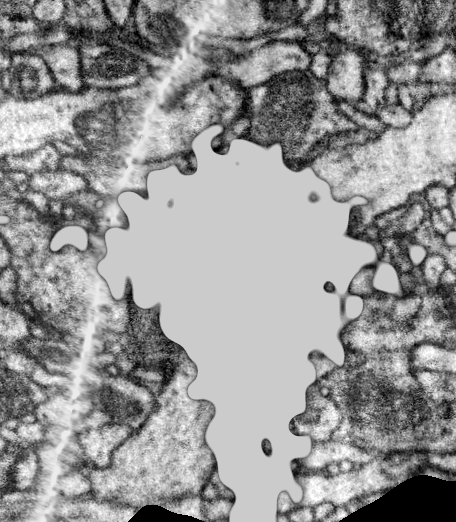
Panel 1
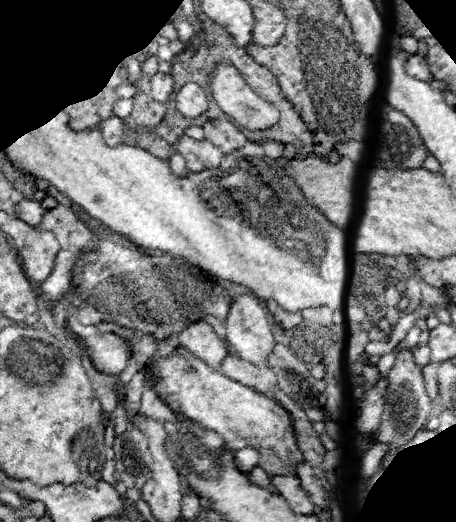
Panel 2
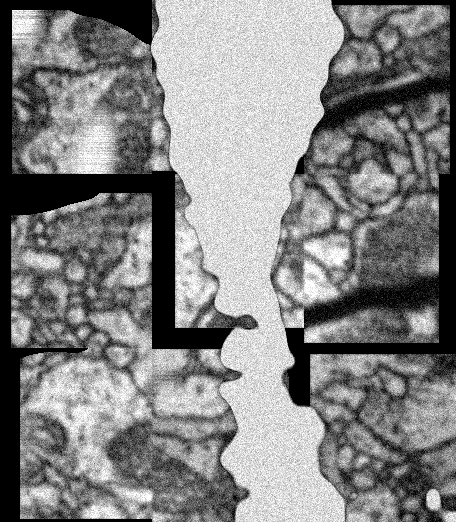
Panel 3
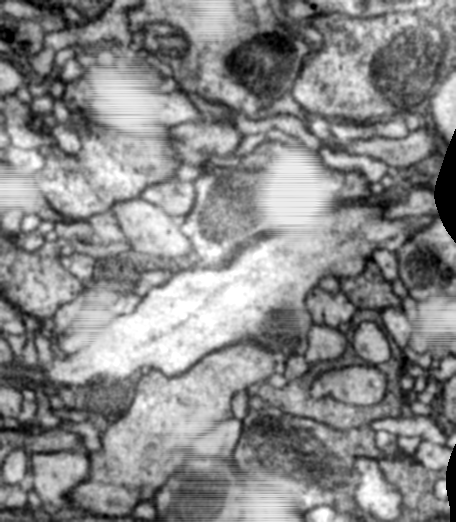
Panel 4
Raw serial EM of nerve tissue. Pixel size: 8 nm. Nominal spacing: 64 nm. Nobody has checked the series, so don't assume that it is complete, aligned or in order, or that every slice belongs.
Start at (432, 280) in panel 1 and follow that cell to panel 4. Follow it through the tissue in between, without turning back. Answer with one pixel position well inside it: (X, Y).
(399, 328)

